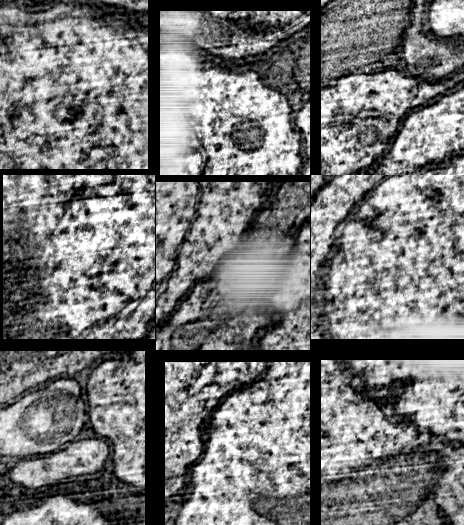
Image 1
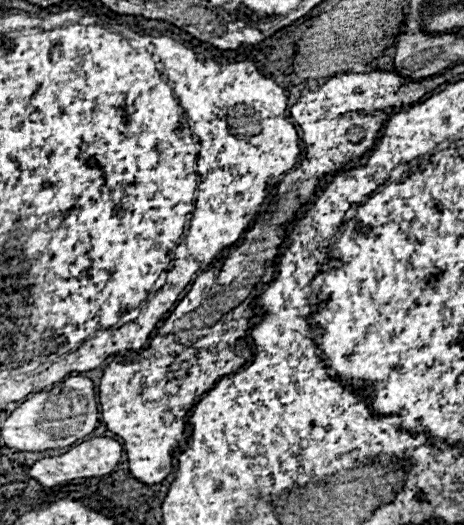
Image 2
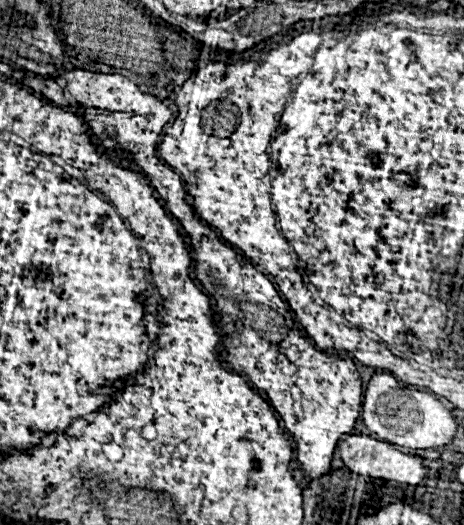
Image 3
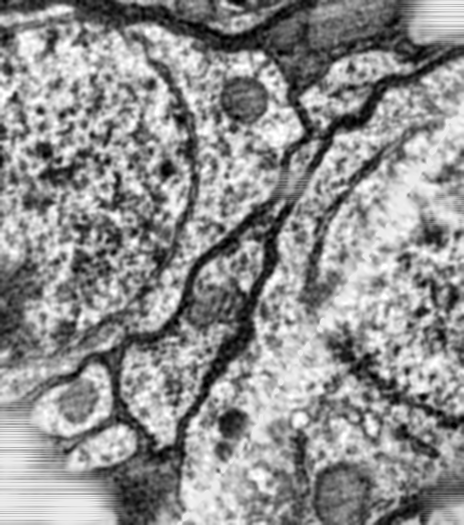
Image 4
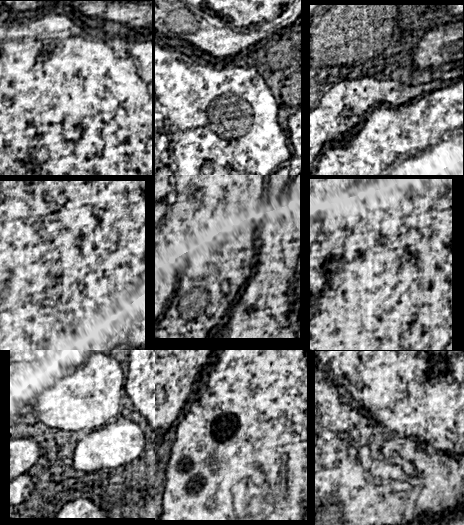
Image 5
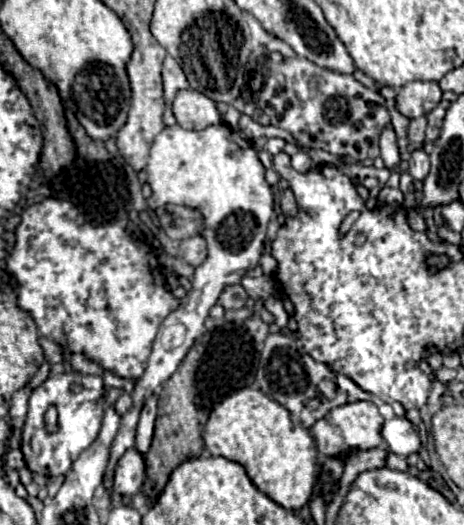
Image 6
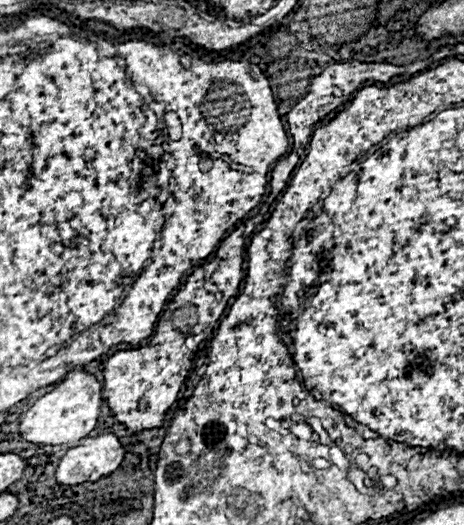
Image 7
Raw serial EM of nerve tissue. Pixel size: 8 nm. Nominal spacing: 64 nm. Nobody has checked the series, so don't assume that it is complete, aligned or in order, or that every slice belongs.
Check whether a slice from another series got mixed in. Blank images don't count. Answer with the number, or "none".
6

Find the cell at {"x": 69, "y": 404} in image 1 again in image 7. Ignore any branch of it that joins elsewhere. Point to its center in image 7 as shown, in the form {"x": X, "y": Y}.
{"x": 67, "y": 415}

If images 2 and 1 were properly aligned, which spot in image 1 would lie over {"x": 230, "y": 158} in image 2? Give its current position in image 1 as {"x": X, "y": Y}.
{"x": 235, "y": 169}

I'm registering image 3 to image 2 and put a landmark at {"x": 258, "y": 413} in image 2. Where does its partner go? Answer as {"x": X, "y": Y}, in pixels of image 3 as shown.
{"x": 205, "y": 413}

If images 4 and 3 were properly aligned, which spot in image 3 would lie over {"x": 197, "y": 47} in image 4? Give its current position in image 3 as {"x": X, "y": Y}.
{"x": 264, "y": 61}

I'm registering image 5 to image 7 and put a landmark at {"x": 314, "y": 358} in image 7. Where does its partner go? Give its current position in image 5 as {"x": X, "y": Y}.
{"x": 337, "y": 359}

